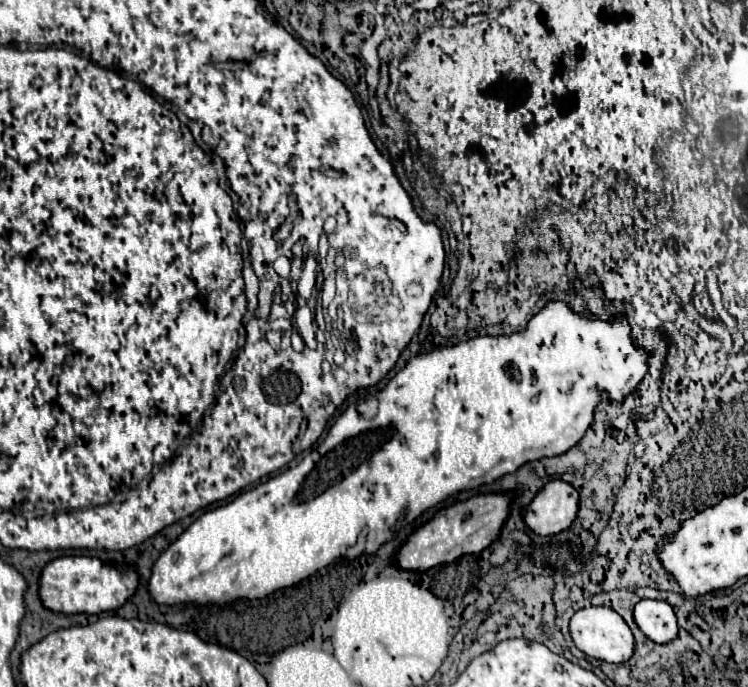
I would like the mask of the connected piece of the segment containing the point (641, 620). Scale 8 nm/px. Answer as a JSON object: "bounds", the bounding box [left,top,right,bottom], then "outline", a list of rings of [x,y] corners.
{"bounds":[635,600,677,644],"outline":[[[641,600],[635,606],[635,622],[639,630],[657,644],[667,644],[677,636],[677,618],[673,608],[661,600]]]}

